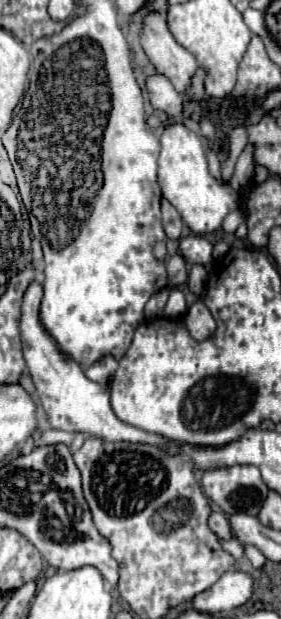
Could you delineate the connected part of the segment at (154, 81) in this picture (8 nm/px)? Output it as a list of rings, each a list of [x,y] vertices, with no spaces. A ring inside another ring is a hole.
[[[155,74],[155,76],[149,76],[147,78],[147,90],[149,90],[149,100],[151,100],[151,106],[155,110],[163,110],[167,112],[171,118],[179,118],[183,114],[183,96],[173,88],[173,84],[161,76],[161,74]]]

